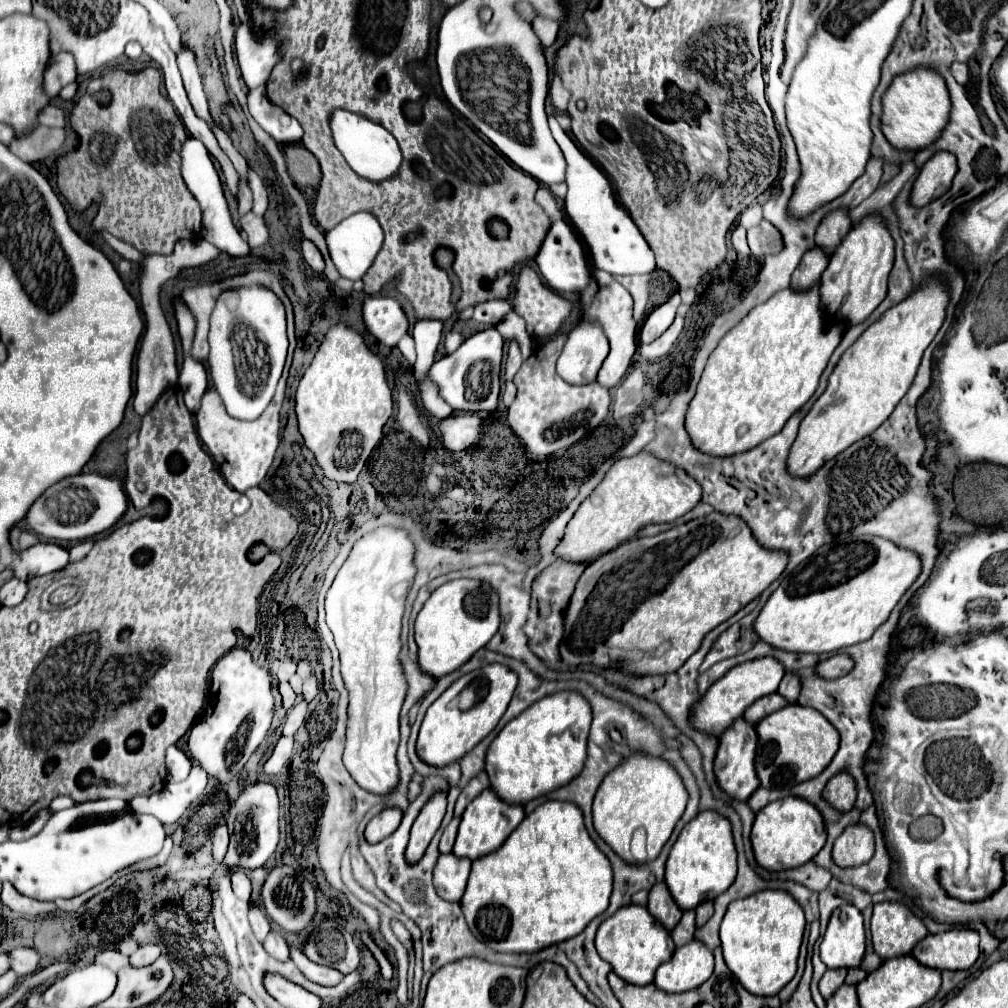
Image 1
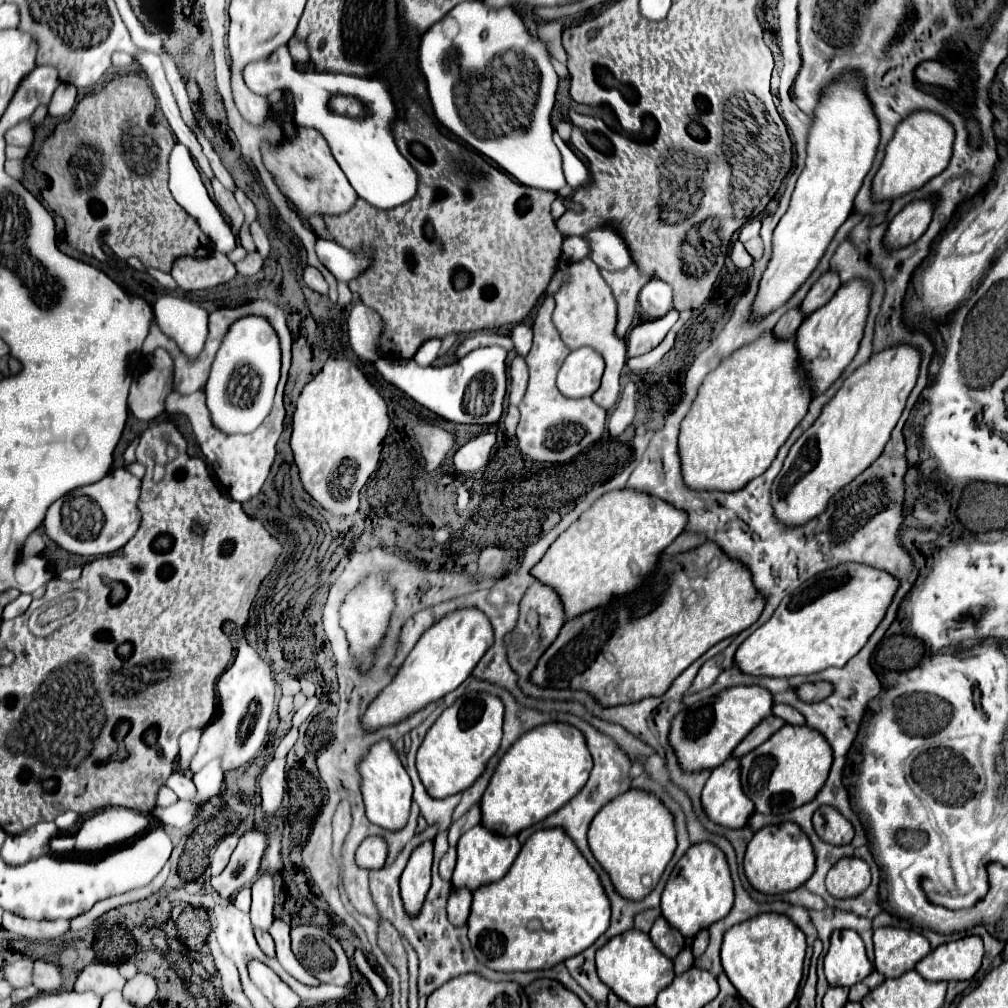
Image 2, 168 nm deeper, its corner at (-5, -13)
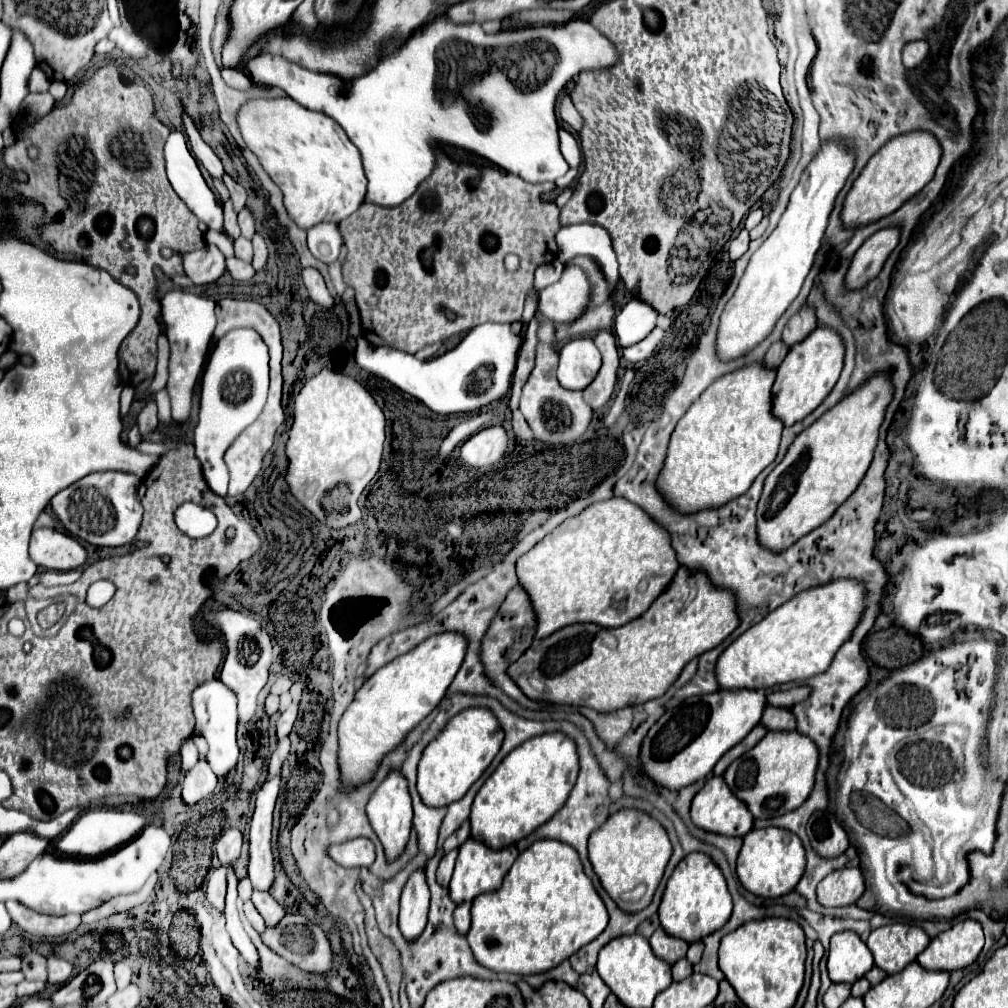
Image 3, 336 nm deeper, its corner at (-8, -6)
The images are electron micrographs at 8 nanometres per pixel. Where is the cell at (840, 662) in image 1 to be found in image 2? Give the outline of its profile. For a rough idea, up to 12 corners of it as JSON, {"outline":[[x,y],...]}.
{"outline":[[804,683],[796,689],[802,701],[820,701],[832,693],[832,683]]}

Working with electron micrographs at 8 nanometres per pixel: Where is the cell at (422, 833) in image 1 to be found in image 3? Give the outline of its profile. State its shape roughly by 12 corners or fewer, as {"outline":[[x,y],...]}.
{"outline":[[425,872],[411,874],[401,894],[399,930],[413,942],[425,930]]}

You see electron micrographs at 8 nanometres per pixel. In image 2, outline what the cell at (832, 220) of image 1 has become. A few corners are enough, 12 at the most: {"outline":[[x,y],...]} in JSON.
{"outline":[[828,269],[812,285],[800,309],[814,313],[828,303],[838,287],[840,275]]}

